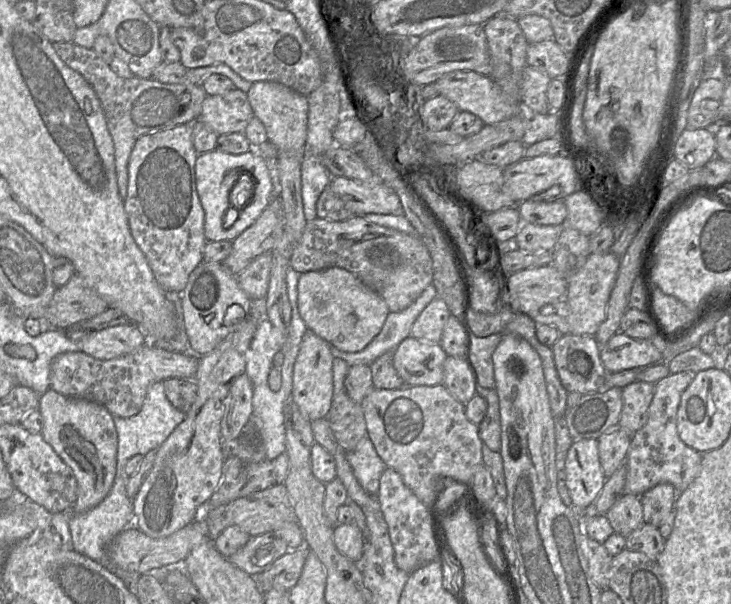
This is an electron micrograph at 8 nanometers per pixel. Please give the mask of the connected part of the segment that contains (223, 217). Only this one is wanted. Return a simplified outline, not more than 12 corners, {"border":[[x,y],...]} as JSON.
{"border":[[254,149],[199,154],[208,242],[232,242],[277,196]]}

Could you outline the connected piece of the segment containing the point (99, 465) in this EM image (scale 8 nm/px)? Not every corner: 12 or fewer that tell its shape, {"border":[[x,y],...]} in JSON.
{"border":[[49,388],[41,436],[84,513],[110,492],[118,435],[101,404]]}

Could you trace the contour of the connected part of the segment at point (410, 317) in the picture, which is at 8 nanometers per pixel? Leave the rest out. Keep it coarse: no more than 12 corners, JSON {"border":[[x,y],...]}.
{"border":[[429,285],[406,309],[389,312],[381,331],[363,350],[331,346],[349,366],[369,366],[410,336],[413,323],[436,297]]}

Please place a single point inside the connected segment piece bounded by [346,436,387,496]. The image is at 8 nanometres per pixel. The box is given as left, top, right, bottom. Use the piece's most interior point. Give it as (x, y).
(367, 466)

